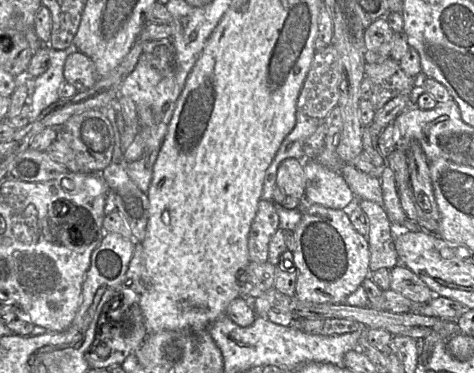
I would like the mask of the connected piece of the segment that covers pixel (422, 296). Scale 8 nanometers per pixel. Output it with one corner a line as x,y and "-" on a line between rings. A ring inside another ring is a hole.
402,264
391,269
390,276
390,290
400,293
414,303
426,304
434,297
424,281

